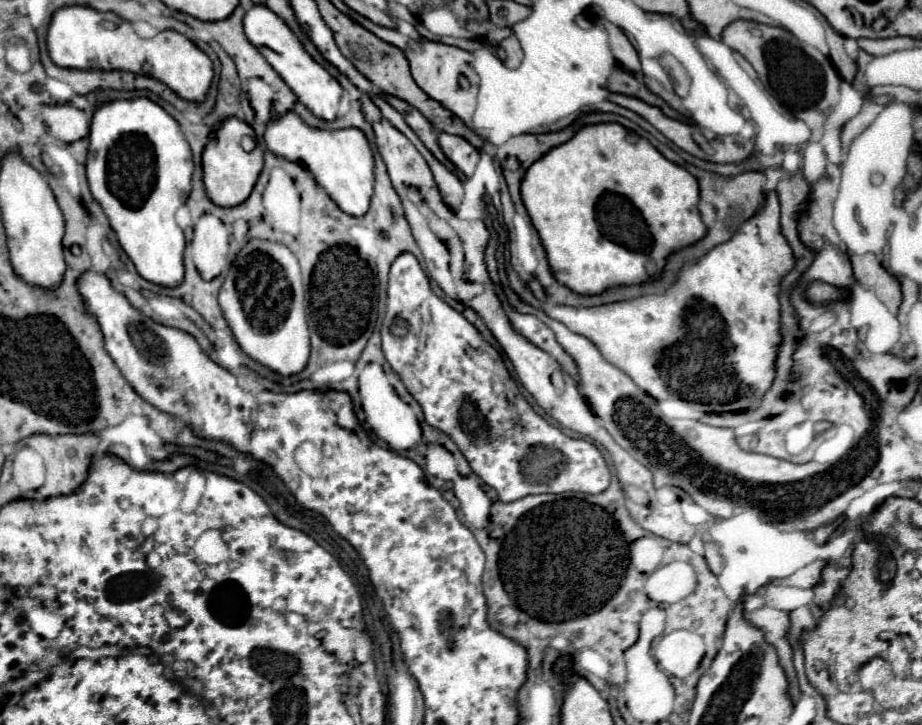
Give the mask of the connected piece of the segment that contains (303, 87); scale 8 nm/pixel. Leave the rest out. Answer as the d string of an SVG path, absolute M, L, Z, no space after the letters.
M253 6L243 18L243 28L245 28L247 40L257 50L263 52L263 56L267 58L271 68L293 90L293 94L299 98L299 102L303 102L317 118L321 118L325 122L333 122L337 118L337 106L339 106L339 98L343 94L343 88L339 86L339 82L335 78L331 78L331 74L323 66L319 66L303 50L303 46L299 44L295 34L287 28L287 24L277 14L267 10L265 6Z

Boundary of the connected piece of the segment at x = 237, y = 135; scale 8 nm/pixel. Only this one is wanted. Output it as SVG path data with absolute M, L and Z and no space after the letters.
M229 118L217 132L211 134L209 144L203 152L205 190L207 190L207 196L217 206L229 208L229 206L239 206L241 202L245 202L257 182L261 168L263 168L263 150L259 146L255 146L251 152L245 152L241 146L241 140L245 136L255 138L255 132L251 130L251 126L247 126L245 122L241 122L237 118Z

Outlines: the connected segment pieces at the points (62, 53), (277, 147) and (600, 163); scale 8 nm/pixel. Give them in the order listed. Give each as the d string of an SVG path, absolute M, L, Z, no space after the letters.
M87 6L59 8L49 24L47 46L49 56L57 66L71 70L127 70L133 74L147 74L167 84L187 102L203 102L213 80L213 64L209 56L183 34L167 30L147 40L137 36L131 24L117 14L99 12Z
M285 114L269 122L265 144L275 156L303 164L345 214L363 216L369 210L369 200L373 196L373 152L361 130L313 130L305 126L297 114Z
M615 122L613 124L583 126L583 130L579 130L579 134L575 134L575 138L571 138L571 142L565 142L563 146L555 146L555 150L551 150L551 154L543 154L543 158L539 158L539 162L535 162L535 166L531 166L531 170L527 170L527 174L523 176L521 198L523 198L523 204L527 206L531 222L535 226L537 234L539 234L539 240L545 248L545 252L547 252L547 260L549 260L549 266L551 266L551 272L553 272L555 280L569 286L577 294L599 294L599 292L603 292L611 286L617 286L617 284L645 282L645 278L653 278L661 272L669 252L673 252L675 248L683 248L683 246L689 246L689 244L697 242L707 232L707 228L701 220L699 208L697 208L699 184L697 184L695 176L689 174L685 168L669 162L645 138L633 136L631 130L627 130L625 126L615 124Z

